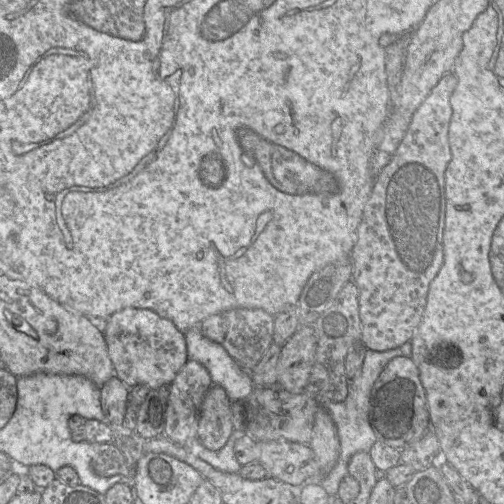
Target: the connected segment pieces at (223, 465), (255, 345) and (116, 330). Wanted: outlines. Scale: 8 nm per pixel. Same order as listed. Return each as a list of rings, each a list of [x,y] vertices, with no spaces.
[[[233,429],[229,439],[223,448],[218,451],[212,451],[205,448],[199,441],[199,439],[192,439],[190,443],[186,444],[189,452],[196,457],[202,459],[213,468],[227,472],[227,473],[238,473],[241,465],[237,462],[234,454],[234,444],[240,435],[246,435],[248,433],[240,433],[236,429]]]
[[[236,308],[210,315],[201,321],[200,330],[209,340],[220,344],[245,371],[251,372],[273,343],[274,316],[262,309]]]
[[[128,307],[114,313],[104,323],[103,335],[116,376],[127,390],[137,384],[146,384],[152,389],[171,385],[188,361],[184,334],[169,319],[160,317],[151,309]]]

